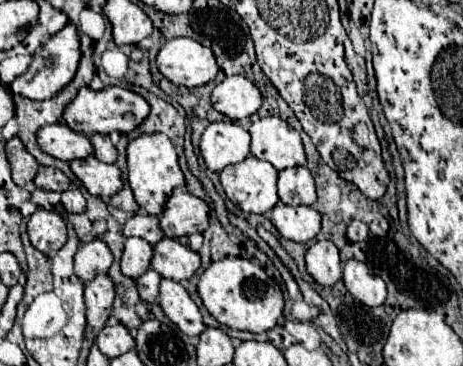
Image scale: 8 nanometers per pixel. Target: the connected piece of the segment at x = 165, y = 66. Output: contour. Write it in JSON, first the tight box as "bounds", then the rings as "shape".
{"bounds":[157,37,219,87],"shape":[[[189,37],[167,41],[157,55],[159,71],[175,85],[201,87],[219,73],[213,51]]]}

